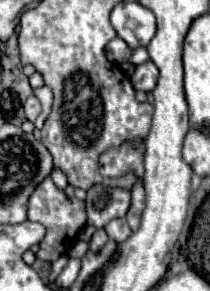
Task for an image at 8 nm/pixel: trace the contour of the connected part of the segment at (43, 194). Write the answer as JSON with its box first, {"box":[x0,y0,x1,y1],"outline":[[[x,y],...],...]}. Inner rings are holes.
{"box":[27,176,87,262],"outline":[[[47,176],[47,178],[35,188],[35,192],[31,194],[29,204],[27,204],[27,216],[29,216],[29,220],[41,222],[41,224],[47,228],[47,234],[45,234],[45,238],[43,238],[41,244],[39,244],[41,250],[37,252],[37,258],[47,260],[47,262],[53,262],[53,260],[57,260],[61,254],[65,254],[67,248],[77,240],[75,236],[79,234],[79,230],[81,230],[81,228],[85,226],[85,222],[87,222],[83,202],[73,200],[73,204],[71,204],[69,198],[65,196],[65,192],[57,190],[57,186],[53,184],[53,180],[51,180],[49,176]]]}

